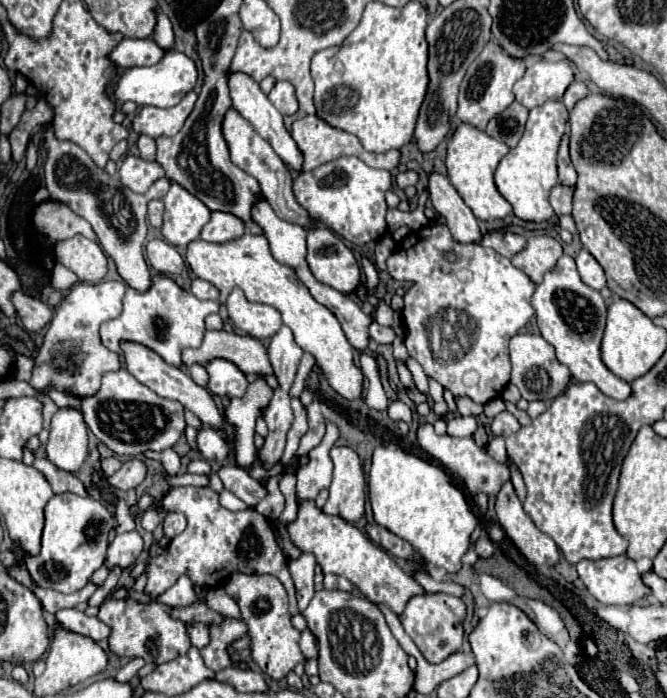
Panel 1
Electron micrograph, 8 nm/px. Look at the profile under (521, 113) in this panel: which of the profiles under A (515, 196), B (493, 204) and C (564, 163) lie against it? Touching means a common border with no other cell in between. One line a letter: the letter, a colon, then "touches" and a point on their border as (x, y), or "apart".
A: touches (523, 131)
B: touches (497, 139)
C: apart

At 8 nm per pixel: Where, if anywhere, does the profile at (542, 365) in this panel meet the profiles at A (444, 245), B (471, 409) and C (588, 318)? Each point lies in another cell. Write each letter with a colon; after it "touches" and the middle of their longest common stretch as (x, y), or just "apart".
A: touches (510, 357)
B: apart
C: touches (556, 355)

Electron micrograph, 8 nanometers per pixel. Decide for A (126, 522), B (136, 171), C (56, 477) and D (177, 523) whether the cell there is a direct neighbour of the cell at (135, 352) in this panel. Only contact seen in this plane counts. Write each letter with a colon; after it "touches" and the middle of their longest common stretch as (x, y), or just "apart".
A: apart
B: apart
C: apart
D: apart

